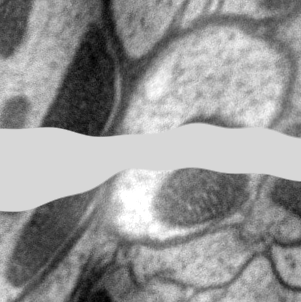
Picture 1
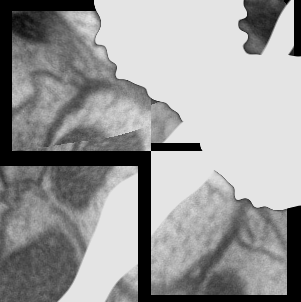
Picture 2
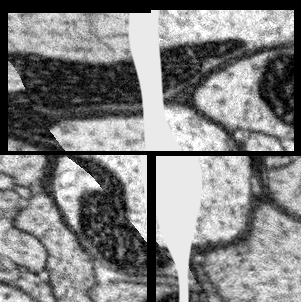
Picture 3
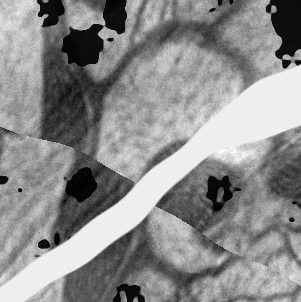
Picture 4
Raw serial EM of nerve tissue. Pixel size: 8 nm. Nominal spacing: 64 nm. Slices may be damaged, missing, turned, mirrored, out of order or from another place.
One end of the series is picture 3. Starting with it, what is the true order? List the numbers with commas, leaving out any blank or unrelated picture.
3, 4, 1, 2

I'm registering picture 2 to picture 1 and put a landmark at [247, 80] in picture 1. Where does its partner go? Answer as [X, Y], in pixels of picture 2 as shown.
[166, 241]

